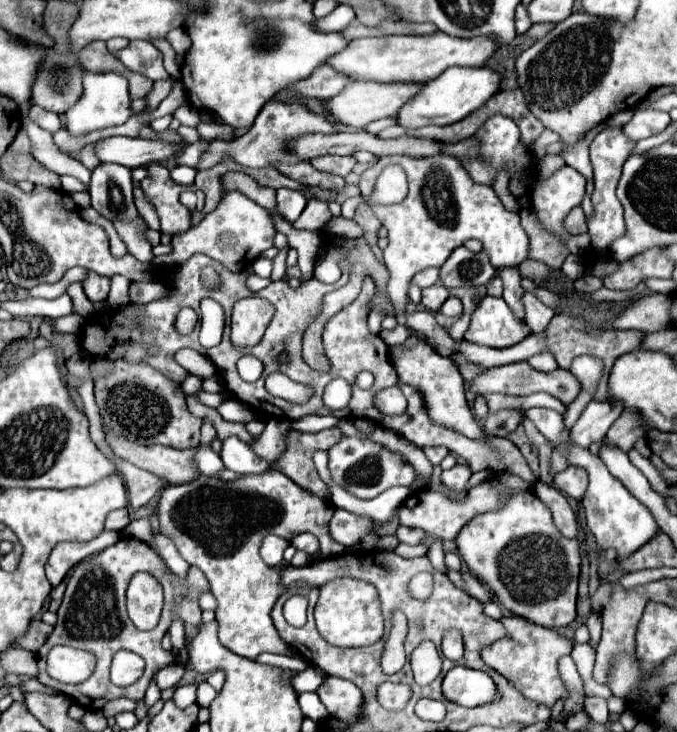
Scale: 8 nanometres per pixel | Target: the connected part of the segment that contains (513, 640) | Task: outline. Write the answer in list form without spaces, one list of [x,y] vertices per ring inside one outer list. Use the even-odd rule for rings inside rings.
[[[503,617],[503,625],[507,629],[507,637],[489,645],[481,655],[483,661],[503,677],[513,681],[513,685],[531,701],[553,707],[557,699],[565,699],[567,689],[559,679],[557,661],[559,657],[571,653],[571,641],[547,627],[539,627],[519,617]]]

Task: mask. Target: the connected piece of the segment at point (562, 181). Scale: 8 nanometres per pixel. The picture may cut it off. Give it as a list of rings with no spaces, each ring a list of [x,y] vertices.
[[[565,165],[563,169],[559,169],[559,171],[557,171],[551,179],[547,179],[547,181],[535,179],[535,181],[531,183],[529,193],[531,193],[531,207],[537,211],[539,219],[543,221],[543,225],[545,225],[549,231],[555,231],[555,233],[565,241],[565,245],[569,247],[571,253],[579,255],[579,253],[583,253],[585,249],[590,249],[591,241],[588,233],[569,235],[569,233],[563,229],[563,219],[565,219],[565,215],[567,215],[573,207],[577,207],[577,205],[581,203],[583,195],[585,195],[585,177],[583,177],[577,169]]]

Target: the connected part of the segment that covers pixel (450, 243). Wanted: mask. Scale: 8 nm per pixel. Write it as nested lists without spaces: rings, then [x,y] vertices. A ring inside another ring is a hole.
[[[393,155],[373,163],[359,181],[363,195],[371,195],[375,181],[387,163],[399,163],[409,179],[409,193],[397,205],[371,205],[383,227],[387,229],[389,245],[383,251],[383,263],[389,271],[387,293],[393,303],[395,315],[403,315],[409,303],[409,283],[413,275],[427,267],[441,267],[451,251],[467,239],[483,243],[483,251],[491,257],[495,267],[517,267],[527,259],[529,237],[519,223],[517,211],[507,211],[493,187],[475,183],[463,165],[449,155],[407,157]]]

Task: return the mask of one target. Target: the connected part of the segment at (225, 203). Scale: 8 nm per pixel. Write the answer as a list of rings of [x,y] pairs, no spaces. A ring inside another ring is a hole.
[[[229,191],[221,197],[219,207],[207,213],[201,219],[201,223],[173,237],[171,241],[173,253],[154,257],[152,264],[157,267],[173,267],[173,265],[181,265],[187,257],[195,253],[205,253],[211,259],[221,261],[231,271],[243,271],[251,267],[263,251],[273,247],[275,233],[277,231],[273,227],[271,213],[267,209],[245,197],[241,191]]]

